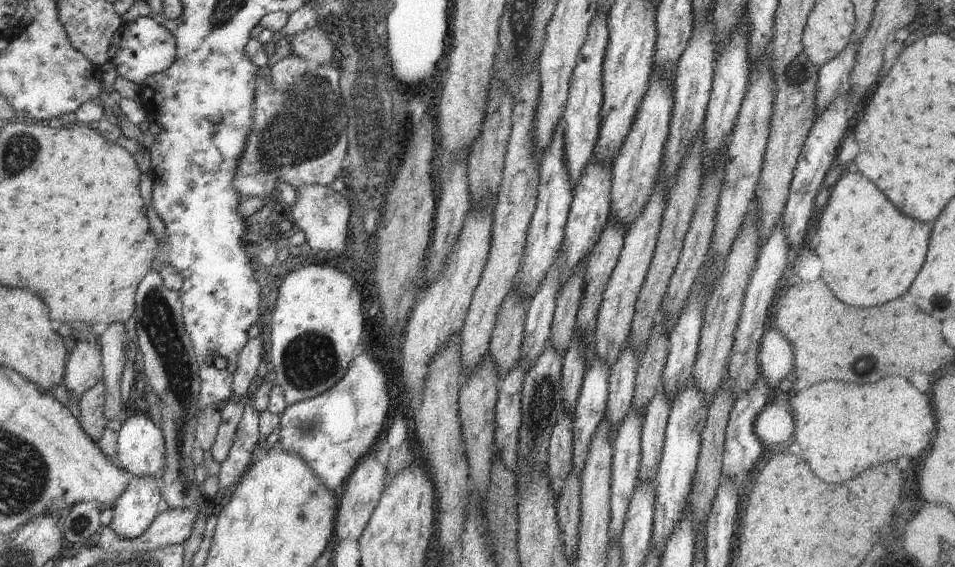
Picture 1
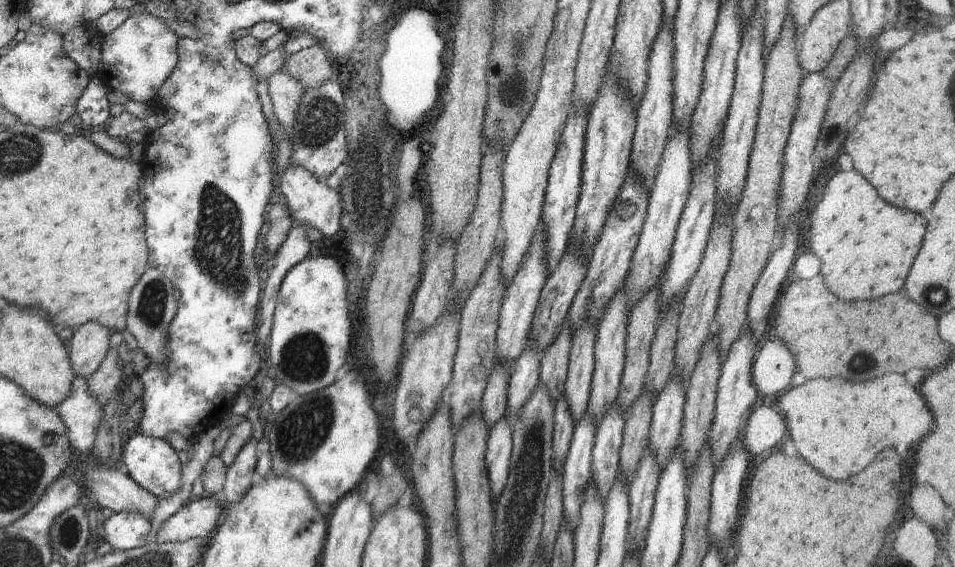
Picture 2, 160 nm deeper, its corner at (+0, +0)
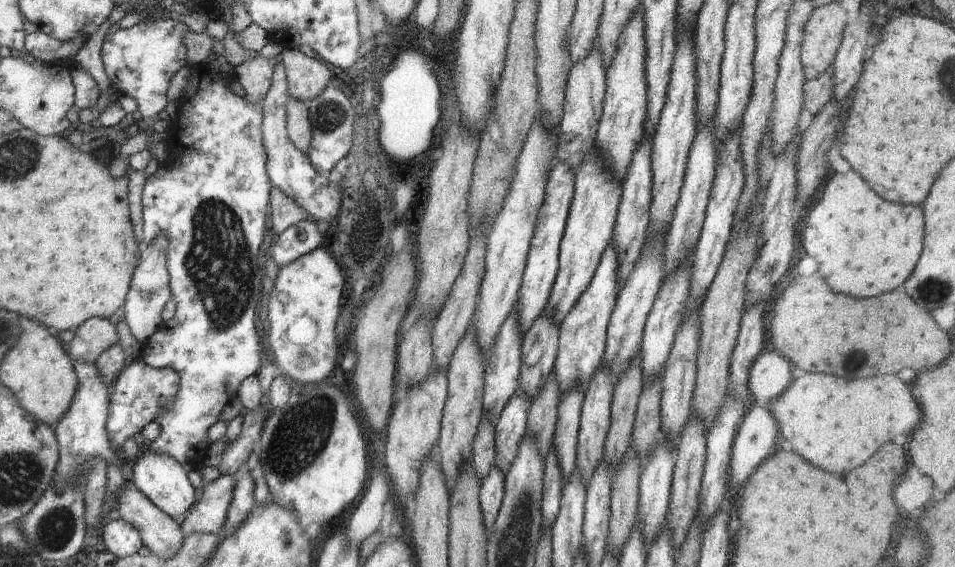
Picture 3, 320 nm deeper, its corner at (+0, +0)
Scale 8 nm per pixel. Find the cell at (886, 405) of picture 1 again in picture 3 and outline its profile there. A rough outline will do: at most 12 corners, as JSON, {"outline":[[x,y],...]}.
{"outline":[[896,374],[792,378],[781,439],[834,474],[921,419]]}

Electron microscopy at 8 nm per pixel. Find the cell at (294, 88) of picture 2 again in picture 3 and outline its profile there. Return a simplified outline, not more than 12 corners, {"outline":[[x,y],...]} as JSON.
{"outline":[[289,96],[287,133],[306,156],[311,145],[307,104]]}

